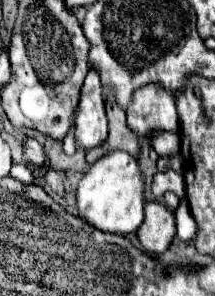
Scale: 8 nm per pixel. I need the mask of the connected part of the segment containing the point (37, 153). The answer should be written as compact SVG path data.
M27 138L25 140L25 148L23 148L27 160L35 166L47 166L47 154L43 150L43 146L35 140L35 138Z

